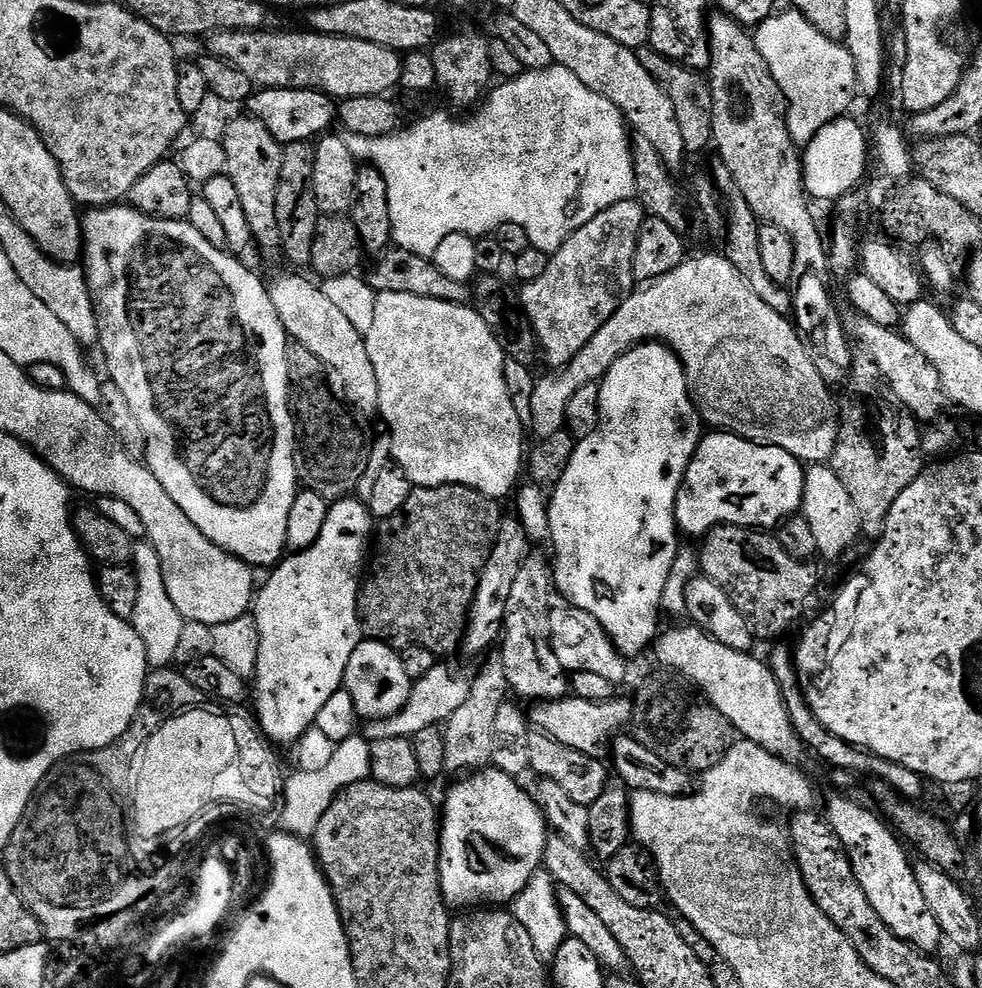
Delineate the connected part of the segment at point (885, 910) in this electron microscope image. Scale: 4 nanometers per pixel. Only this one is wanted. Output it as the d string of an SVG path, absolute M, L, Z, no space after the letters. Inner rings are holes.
M848 796L834 797L826 811L828 824L834 834L838 834L842 846L848 849L854 878L858 878L858 886L862 886L866 898L870 898L874 914L878 914L878 918L882 918L882 922L886 922L886 926L898 934L898 938L910 942L918 951L935 953L944 935L938 926L938 918L934 918L930 906L926 906L926 898L922 898L918 878L912 869L913 861L908 860L909 849L890 827L887 819L865 804L859 804Z

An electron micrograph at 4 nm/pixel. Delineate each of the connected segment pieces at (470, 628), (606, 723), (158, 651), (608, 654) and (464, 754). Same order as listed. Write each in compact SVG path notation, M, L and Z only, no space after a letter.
M505 515L498 526L498 538L494 538L494 550L490 550L490 558L482 570L482 578L478 582L472 608L468 611L468 624L464 628L462 641L462 652L466 655L478 656L487 648L497 647L504 631L506 605L514 582L518 582L518 574L522 571L529 551L530 541L519 516Z
M573 695L563 700L536 702L531 705L530 720L539 731L562 742L562 746L570 746L595 760L604 760L609 755L613 740L627 729L624 727L628 723L631 725L634 720L633 701L620 699L613 698L601 704L595 704Z
M140 542L133 547L132 566L139 582L138 606L135 607L132 619L133 628L146 646L149 665L154 668L169 667L176 659L181 628L185 621L178 614L177 607L166 590L161 562L151 544Z
M567 602L557 603L550 614L550 638L554 654L558 654L558 662L562 662L565 672L599 674L601 678L606 678L606 682L623 685L623 680L628 676L629 661L614 646L606 630L602 630L598 618L586 614L586 610L574 608Z
M499 658L486 661L481 666L480 673L476 677L474 675L471 677L466 702L462 702L462 706L458 706L458 710L454 710L454 714L448 719L448 723L443 725L444 737L446 738L445 773L468 774L473 770L480 770L491 765L492 755L494 754L494 721L498 719L498 710L502 710L502 706L509 699L509 696L510 689L506 682L506 666L502 664Z

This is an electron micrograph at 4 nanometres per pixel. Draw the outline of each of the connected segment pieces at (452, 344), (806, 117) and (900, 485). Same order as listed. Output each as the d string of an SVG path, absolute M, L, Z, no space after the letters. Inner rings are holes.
M381 292L376 297L374 322L370 325L364 341L366 342L366 354L370 354L370 362L374 362L374 374L378 374L379 415L384 416L384 424L388 427L387 435L392 439L391 459L399 464L400 468L406 470L412 485L417 488L433 488L447 484L470 486L497 502L503 501L503 496L511 497L514 489L521 483L522 473L526 468L526 444L524 448L526 427L519 420L518 413L512 405L512 390L503 376L506 357L502 346L494 338L490 326L486 326L483 318L476 313L475 307L468 304L451 304L445 300L435 300L434 298L418 298L414 294L405 292L402 294Z
M795 10L777 11L755 29L756 48L766 58L766 66L770 66L770 74L774 74L774 82L782 90L788 105L788 129L797 146L805 146L828 123L843 117L851 106L852 99L858 96L854 58L848 53L843 43L832 40L816 29L801 12Z
M856 358L852 361L852 370L846 381L848 397L839 409L840 413L840 441L832 455L830 466L838 474L842 486L850 494L854 506L860 515L862 532L865 537L879 537L884 531L884 519L890 514L890 506L898 502L898 494L914 482L926 467L926 453L924 451L924 438L921 421L913 416L902 402L898 402L898 394L888 385L876 365L875 360Z

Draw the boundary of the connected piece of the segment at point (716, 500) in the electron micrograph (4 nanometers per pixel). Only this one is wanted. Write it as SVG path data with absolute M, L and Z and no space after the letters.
M712 430L701 439L680 484L676 499L676 526L681 533L703 538L720 524L772 530L804 506L805 465L777 444L762 444Z

